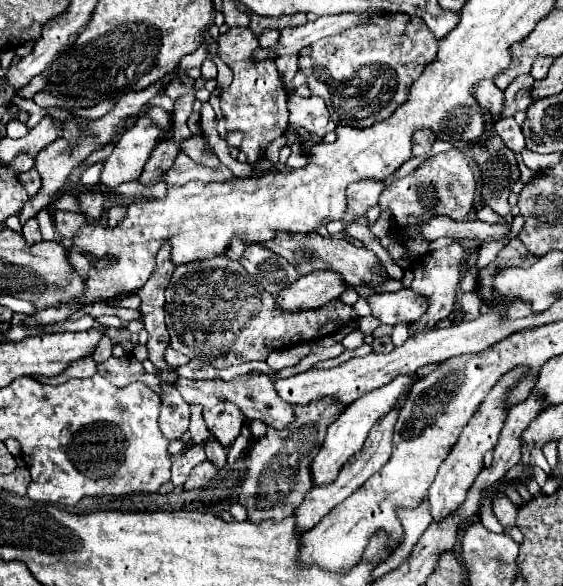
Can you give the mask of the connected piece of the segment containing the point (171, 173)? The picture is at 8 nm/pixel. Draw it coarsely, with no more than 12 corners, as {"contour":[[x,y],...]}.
{"contour":[[179,154],[171,168],[161,174],[169,186],[193,180],[215,182],[233,178],[231,170],[217,170],[195,164],[187,154]]}

